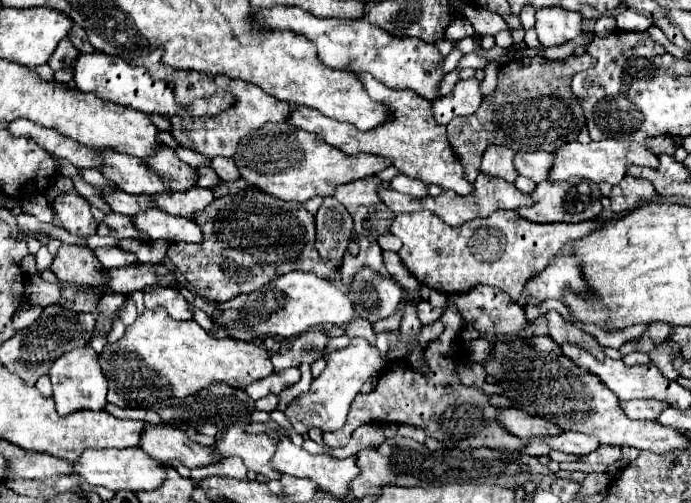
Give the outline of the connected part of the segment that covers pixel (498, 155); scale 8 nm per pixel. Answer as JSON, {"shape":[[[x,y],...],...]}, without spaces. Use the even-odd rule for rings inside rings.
{"shape":[[[489,145],[481,157],[481,171],[513,183],[517,177],[517,171],[513,169],[513,153],[515,151],[509,147]]]}

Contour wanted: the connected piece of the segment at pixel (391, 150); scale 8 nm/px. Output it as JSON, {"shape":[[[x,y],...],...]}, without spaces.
{"shape":[[[359,73],[359,81],[363,83],[365,91],[375,103],[381,103],[389,109],[389,119],[369,131],[359,131],[351,123],[339,123],[335,119],[325,117],[323,113],[311,109],[311,107],[295,107],[291,113],[289,123],[295,129],[305,129],[311,133],[317,133],[323,137],[329,145],[341,149],[347,155],[359,155],[359,153],[371,153],[379,157],[387,157],[393,161],[393,165],[407,177],[419,179],[427,185],[439,185],[441,189],[451,189],[459,195],[471,193],[471,183],[465,181],[461,173],[461,165],[457,165],[457,157],[453,157],[453,149],[449,149],[445,127],[437,125],[433,121],[429,101],[413,91],[393,91],[373,79],[369,73]]]}

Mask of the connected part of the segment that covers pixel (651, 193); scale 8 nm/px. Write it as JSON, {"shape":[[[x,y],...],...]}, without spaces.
{"shape":[[[627,175],[621,179],[621,183],[613,185],[609,201],[611,201],[613,213],[625,213],[625,211],[633,211],[643,203],[653,201],[655,197],[657,193],[649,181],[641,181]]]}

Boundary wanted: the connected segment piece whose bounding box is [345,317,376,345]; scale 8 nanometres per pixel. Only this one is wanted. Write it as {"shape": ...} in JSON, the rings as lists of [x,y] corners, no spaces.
{"shape":[[[361,317],[349,321],[349,325],[345,327],[345,335],[347,335],[347,337],[365,337],[365,339],[368,339],[373,345],[375,345],[376,342],[376,336],[375,333],[373,333],[373,325],[371,325],[369,321],[361,319]]]}

